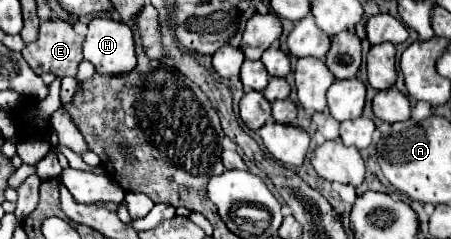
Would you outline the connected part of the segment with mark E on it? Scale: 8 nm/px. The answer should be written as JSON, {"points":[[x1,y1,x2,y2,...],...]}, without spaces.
{"points":[[45,20,45,22,41,22,39,40,27,44,21,54,37,74,51,72,51,74,57,74,57,76,75,76,77,66,83,60,81,44,83,44,83,36,79,32,75,32,73,24,67,26,63,20]]}

